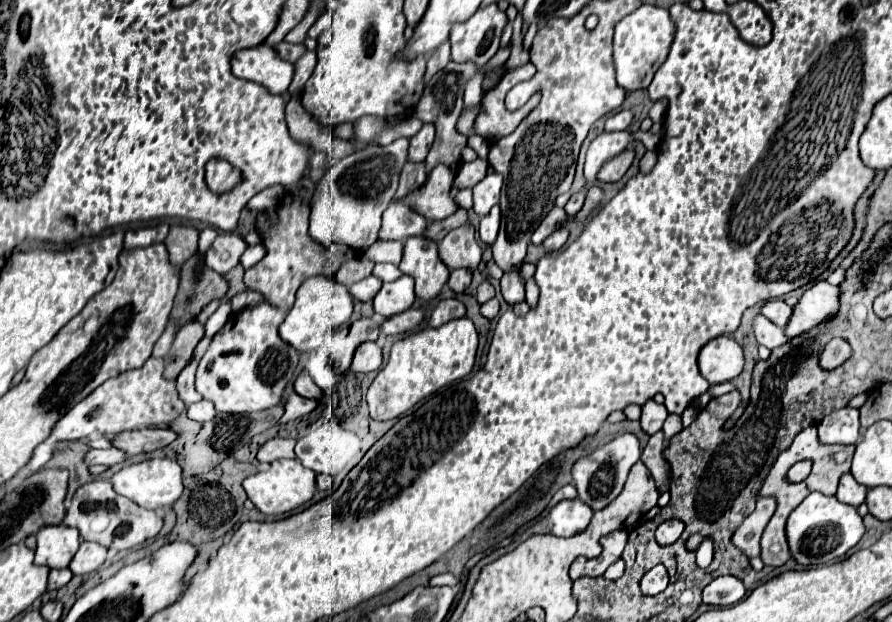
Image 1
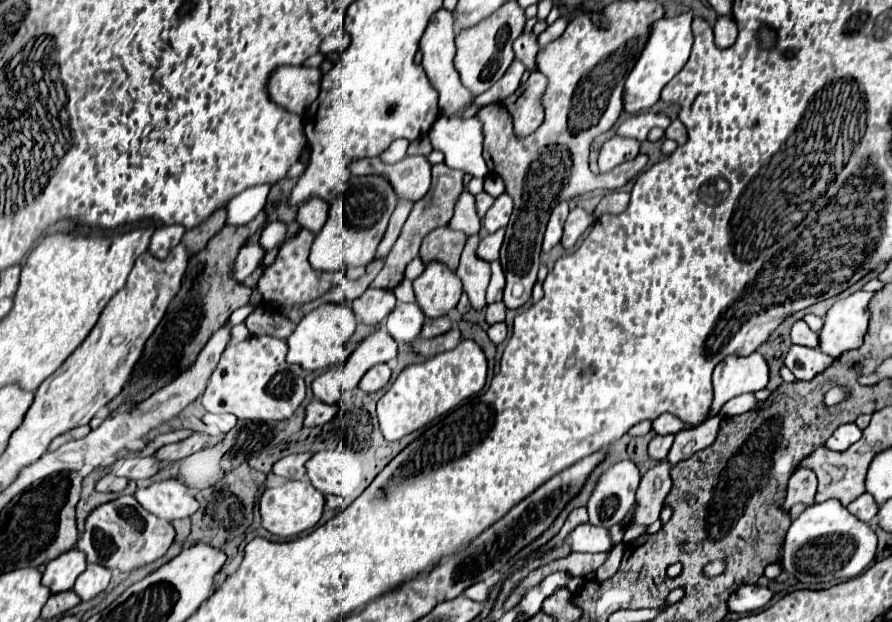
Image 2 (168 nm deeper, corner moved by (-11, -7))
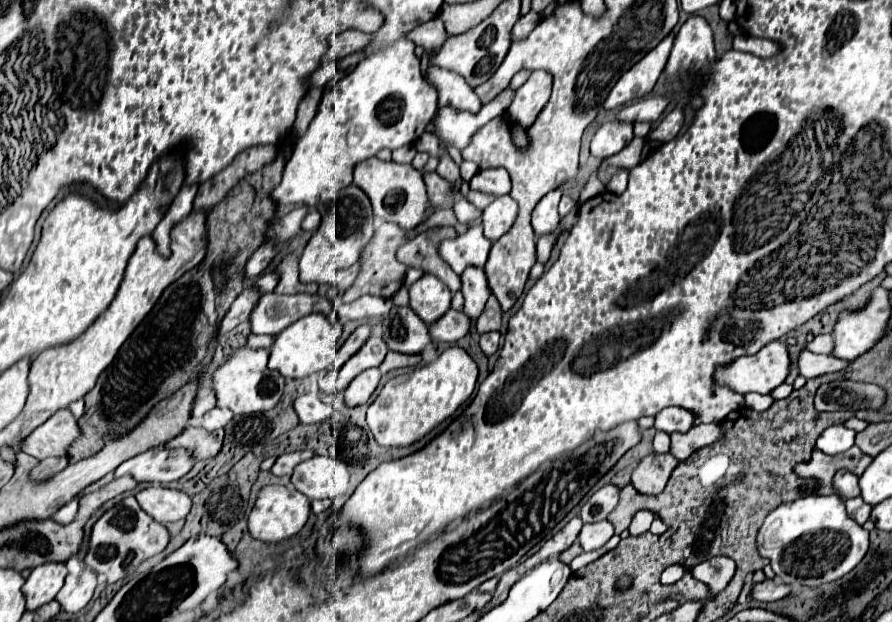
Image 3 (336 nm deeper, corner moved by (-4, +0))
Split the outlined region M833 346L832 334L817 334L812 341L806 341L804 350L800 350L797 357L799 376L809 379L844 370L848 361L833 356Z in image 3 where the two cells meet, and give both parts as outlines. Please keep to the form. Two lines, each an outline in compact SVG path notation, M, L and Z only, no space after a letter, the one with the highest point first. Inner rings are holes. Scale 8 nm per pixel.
M824 333L815 335L810 342L806 341L804 348L808 349L809 352L827 354L829 356L833 354L833 346L835 346L833 335Z
M808 349L800 350L797 357L799 376L803 378L815 378L817 376L837 373L848 366L848 361L840 360L833 355L816 354Z

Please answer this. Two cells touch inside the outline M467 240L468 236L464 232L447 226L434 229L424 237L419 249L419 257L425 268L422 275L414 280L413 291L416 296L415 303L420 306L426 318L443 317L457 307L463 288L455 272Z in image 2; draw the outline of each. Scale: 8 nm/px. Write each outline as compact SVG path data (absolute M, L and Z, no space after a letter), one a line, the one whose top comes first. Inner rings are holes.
M450 227L437 228L424 237L419 249L419 257L426 266L437 261L446 265L450 271L456 272L461 254L468 236Z
M440 262L426 264L420 277L413 282L416 301L426 318L435 319L457 307L463 294L460 278Z

